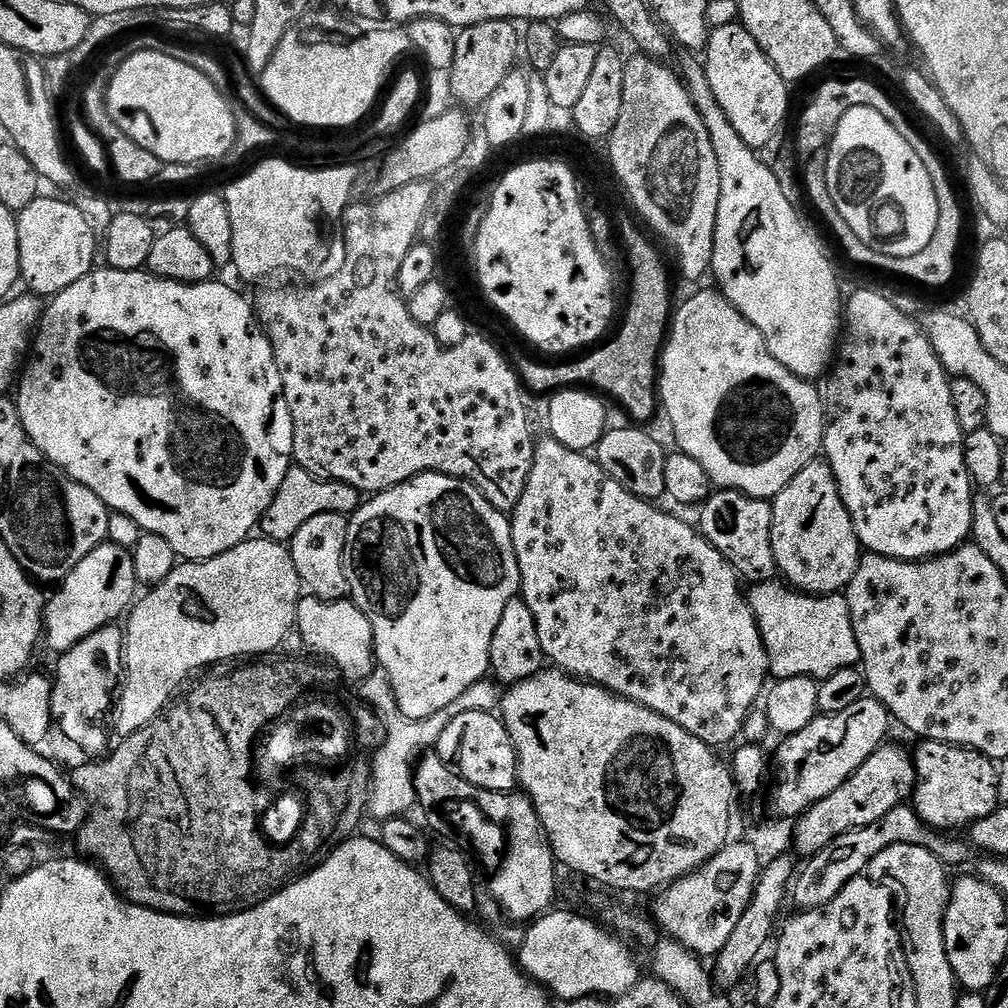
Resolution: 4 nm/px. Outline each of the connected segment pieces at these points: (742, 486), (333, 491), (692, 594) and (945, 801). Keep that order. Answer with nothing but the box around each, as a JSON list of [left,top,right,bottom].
[[658,290,824,501],[259,466,362,542],[510,438,769,750],[910,740,1001,830]]

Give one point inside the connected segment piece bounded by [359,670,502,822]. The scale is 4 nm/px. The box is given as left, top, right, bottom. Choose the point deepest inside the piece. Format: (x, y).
(392, 795)

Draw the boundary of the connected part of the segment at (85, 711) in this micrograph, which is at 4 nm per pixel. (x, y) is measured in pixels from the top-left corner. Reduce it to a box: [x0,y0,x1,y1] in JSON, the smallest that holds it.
[52,626,124,758]

